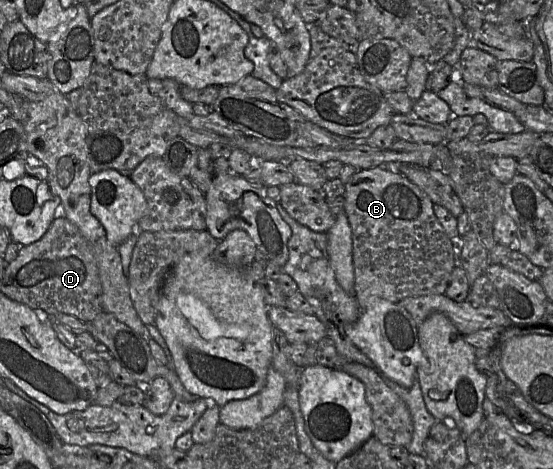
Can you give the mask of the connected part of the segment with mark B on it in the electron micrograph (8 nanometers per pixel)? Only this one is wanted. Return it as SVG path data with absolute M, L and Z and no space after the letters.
M376 167L372 169L357 171L345 185L345 214L352 230L353 241L353 266L354 266L354 293L356 301L361 309L366 308L367 303L373 300L384 299L392 303L399 303L407 297L417 297L425 295L443 295L449 283L450 275L458 265L458 259L454 251L453 243L445 233L442 225L438 221L433 210L434 203L418 186L411 183L400 174L395 168Z

